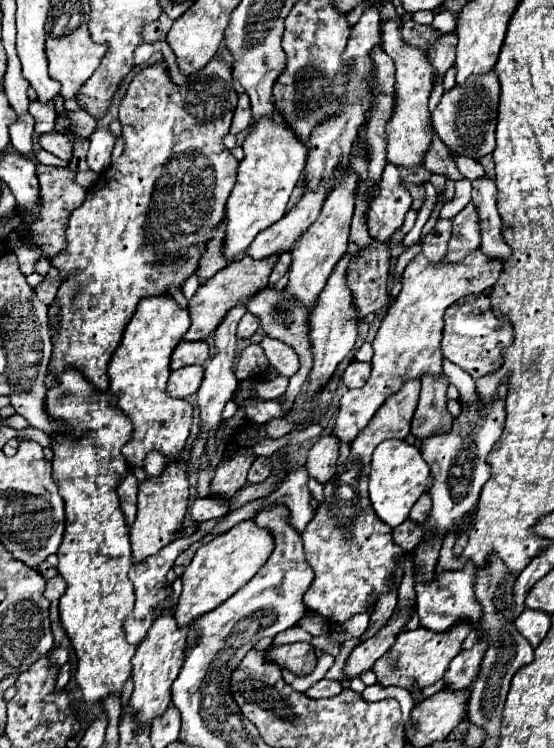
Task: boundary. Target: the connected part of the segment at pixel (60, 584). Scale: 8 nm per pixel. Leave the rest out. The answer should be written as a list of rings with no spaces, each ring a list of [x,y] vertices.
[[[56,575],[52,579],[46,581],[46,591],[44,591],[44,597],[54,601],[54,599],[60,599],[66,591],[66,583],[64,583],[64,577],[62,575]]]

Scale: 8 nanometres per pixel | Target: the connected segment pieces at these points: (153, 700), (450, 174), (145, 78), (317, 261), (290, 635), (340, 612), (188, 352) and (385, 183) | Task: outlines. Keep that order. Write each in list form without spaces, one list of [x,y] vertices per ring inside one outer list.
[[[174,609],[162,611],[158,619],[154,619],[154,627],[146,633],[146,643],[138,645],[138,651],[132,659],[132,677],[134,677],[134,693],[130,697],[130,707],[138,711],[140,723],[152,723],[154,717],[162,715],[170,705],[170,683],[178,677],[182,667],[182,647],[186,647],[186,631],[190,631],[190,623],[186,627],[178,627],[174,619]]]
[[[432,128],[432,151],[430,153],[426,153],[426,169],[430,171],[430,173],[438,173],[438,175],[446,175],[448,179],[452,179],[452,181],[460,181],[460,179],[464,179],[462,175],[460,175],[460,171],[456,171],[456,167],[454,167],[454,161],[450,159],[450,153],[448,153],[448,149],[442,145],[442,141]]]
[[[218,57],[202,71],[188,75],[182,85],[170,79],[168,71],[164,71],[164,61],[142,69],[130,81],[120,103],[122,137],[126,139],[124,153],[100,173],[98,181],[88,189],[86,201],[72,211],[66,229],[68,247],[52,259],[52,267],[60,269],[60,273],[68,273],[68,279],[56,295],[62,309],[50,359],[54,377],[66,367],[76,367],[98,391],[106,391],[108,363],[120,345],[138,301],[142,297],[166,295],[170,285],[182,285],[196,273],[210,233],[226,215],[226,199],[236,183],[238,161],[222,145],[232,123],[236,101],[238,93],[232,85],[232,67]]]
[[[350,171],[348,177],[344,177],[340,181],[340,185],[336,185],[336,189],[328,195],[328,199],[324,201],[322,213],[320,217],[308,227],[308,231],[300,237],[296,249],[292,251],[292,265],[288,271],[288,287],[286,291],[292,293],[304,307],[312,307],[320,295],[320,291],[324,289],[334,265],[342,259],[346,247],[348,247],[348,231],[350,231],[350,221],[352,221],[352,213],[354,213],[354,191],[358,187],[358,173]]]
[[[288,629],[284,633],[278,633],[278,637],[274,639],[274,645],[276,643],[292,643],[292,641],[308,641],[312,635],[302,631],[302,629]]]
[[[408,381],[396,395],[386,399],[370,423],[356,435],[346,463],[342,463],[334,479],[324,485],[324,503],[318,505],[314,519],[302,533],[304,555],[316,573],[314,585],[304,595],[304,605],[322,615],[330,625],[344,623],[354,613],[372,607],[378,595],[388,589],[396,557],[404,553],[402,547],[392,541],[392,527],[374,515],[368,499],[368,475],[374,449],[386,439],[404,439],[410,433],[418,395],[420,381]]]
[[[180,341],[172,353],[170,369],[180,369],[186,365],[204,365],[210,357],[210,347],[204,341]]]
[[[392,163],[386,165],[380,181],[380,195],[372,201],[368,213],[368,231],[372,239],[388,241],[402,227],[412,197],[402,187],[400,171]]]

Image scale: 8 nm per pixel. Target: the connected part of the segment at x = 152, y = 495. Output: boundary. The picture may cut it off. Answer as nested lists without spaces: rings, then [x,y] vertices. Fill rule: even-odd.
[[[178,459],[178,463],[170,463],[164,467],[162,475],[158,477],[146,477],[140,483],[138,491],[138,515],[130,531],[130,541],[132,541],[132,555],[134,561],[144,561],[148,555],[158,553],[162,547],[166,547],[174,531],[182,527],[186,509],[188,509],[188,497],[190,497],[190,481],[188,481],[188,471],[186,463]]]

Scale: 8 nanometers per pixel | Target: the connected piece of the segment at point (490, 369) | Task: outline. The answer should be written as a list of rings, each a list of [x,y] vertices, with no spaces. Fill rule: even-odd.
[[[490,291],[472,301],[452,305],[444,315],[442,355],[444,359],[468,371],[474,379],[494,373],[502,365],[502,349],[508,347],[510,343],[512,343],[512,329],[508,327],[508,323],[504,323],[494,315],[490,303]]]

